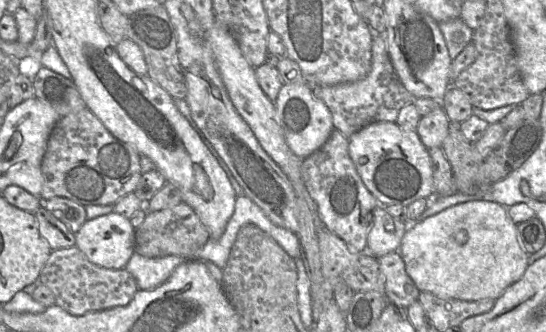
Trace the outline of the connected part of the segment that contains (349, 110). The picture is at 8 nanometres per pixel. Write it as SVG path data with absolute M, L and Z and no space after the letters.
M373 32L371 54L370 71L360 80L331 86L305 82L313 95L321 99L329 108L334 129L340 131L346 138L350 138L354 133L374 122L396 122L400 109L415 99L397 77L382 33Z

